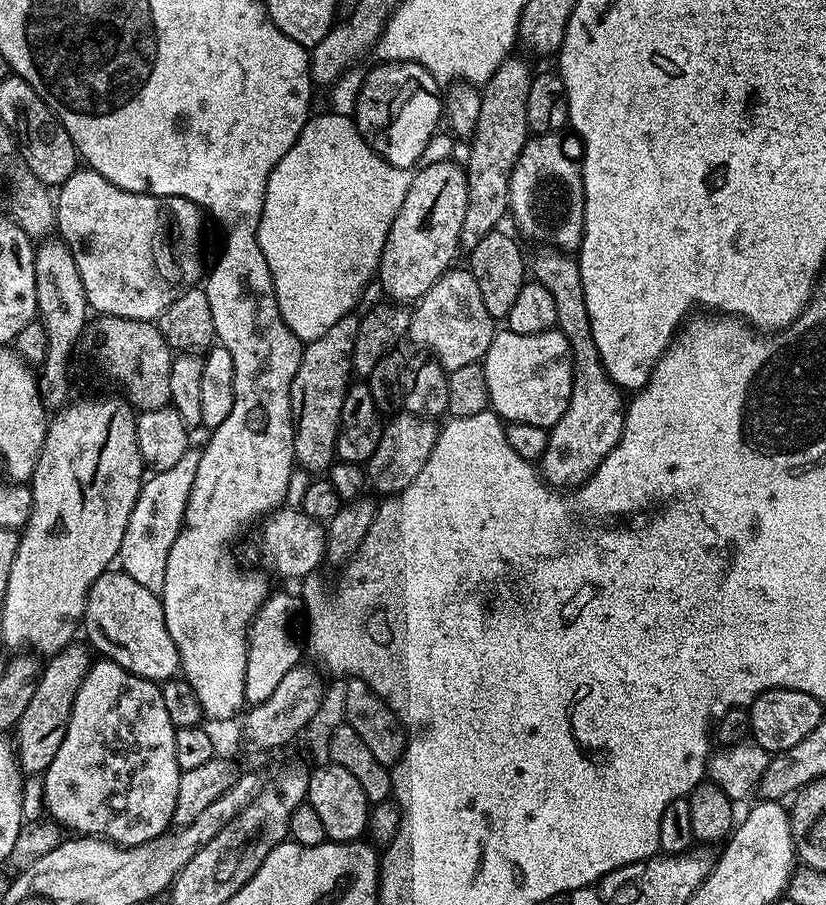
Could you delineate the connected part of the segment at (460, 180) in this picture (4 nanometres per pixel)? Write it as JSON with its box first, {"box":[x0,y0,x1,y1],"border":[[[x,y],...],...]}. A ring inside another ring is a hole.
{"box":[378,158,468,306],"border":[[[451,158],[425,163],[415,169],[402,210],[390,226],[386,246],[380,255],[378,281],[389,301],[408,306],[422,299],[426,290],[453,267],[456,248],[461,247],[462,218],[466,218],[468,174]]]}

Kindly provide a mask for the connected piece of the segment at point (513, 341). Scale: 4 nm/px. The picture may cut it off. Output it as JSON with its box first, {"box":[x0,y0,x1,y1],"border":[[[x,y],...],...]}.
{"box":[483,330,574,430],"border":[[[559,330],[542,334],[497,331],[483,358],[491,411],[508,424],[529,424],[551,430],[566,414],[572,397],[574,365],[570,342]]]}

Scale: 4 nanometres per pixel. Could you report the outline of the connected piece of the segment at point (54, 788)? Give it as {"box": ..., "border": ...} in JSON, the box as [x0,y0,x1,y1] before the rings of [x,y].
{"box":[42,658,181,848],"border":[[[100,658],[97,661],[97,664],[95,661],[89,667],[86,678],[78,690],[78,698],[74,698],[74,710],[70,714],[66,738],[62,738],[62,746],[58,746],[58,754],[54,754],[54,762],[50,762],[50,766],[42,773],[44,810],[61,829],[67,830],[69,828],[72,831],[69,833],[103,838],[111,844],[133,848],[165,835],[172,824],[174,806],[178,802],[178,778],[181,774],[178,758],[174,755],[174,734],[177,729],[170,722],[170,714],[166,711],[166,705],[162,702],[160,684],[157,681],[147,680],[141,676],[134,675],[132,672],[127,672],[126,669],[118,666],[112,660]]]}

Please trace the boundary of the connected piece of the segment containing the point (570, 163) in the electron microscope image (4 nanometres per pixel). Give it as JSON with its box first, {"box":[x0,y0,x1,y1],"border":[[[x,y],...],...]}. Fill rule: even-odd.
{"box":[508,131,584,250],"border":[[[563,131],[558,132],[541,132],[533,135],[524,144],[522,154],[518,154],[518,162],[514,166],[512,171],[512,177],[510,178],[510,202],[508,207],[510,209],[511,219],[516,219],[520,223],[520,228],[524,232],[530,232],[534,236],[538,236],[540,241],[547,242],[549,245],[555,246],[561,250],[576,250],[579,249],[580,239],[584,233],[584,173],[582,171],[581,164],[581,149],[578,147],[578,140],[575,135],[567,134],[564,136]]]}

